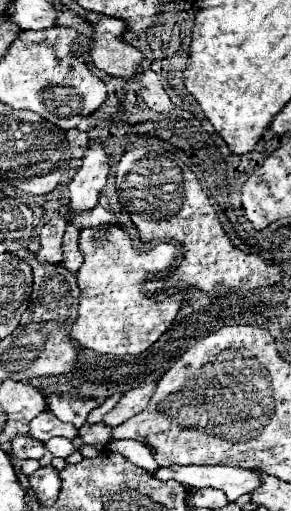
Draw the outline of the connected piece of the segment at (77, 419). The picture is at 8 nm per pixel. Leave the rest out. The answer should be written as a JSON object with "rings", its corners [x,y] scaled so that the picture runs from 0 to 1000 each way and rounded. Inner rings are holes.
{"rings":[[[172,773],[165,777],[172,804],[192,808],[192,816],[220,828],[247,828],[261,840],[275,840],[296,828],[296,816],[316,800],[337,796],[330,781],[302,777],[234,777],[234,773]]]}

